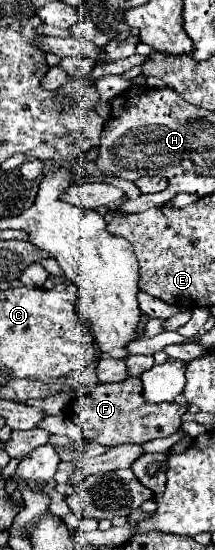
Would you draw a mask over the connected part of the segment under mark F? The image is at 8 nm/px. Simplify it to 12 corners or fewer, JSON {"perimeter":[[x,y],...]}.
{"perimeter":[[139,379],[73,403],[85,439],[115,447],[173,435],[187,407],[143,403]]}

